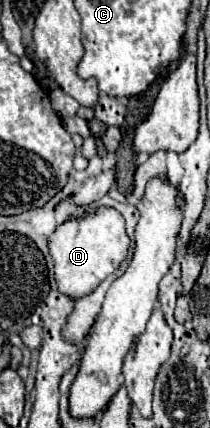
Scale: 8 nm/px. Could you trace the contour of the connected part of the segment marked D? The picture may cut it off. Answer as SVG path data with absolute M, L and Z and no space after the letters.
M102 206L82 218L68 218L62 222L50 236L48 246L56 264L58 290L76 300L92 292L106 276L118 270L120 262L126 258L130 238L126 236L122 214L116 208Z

